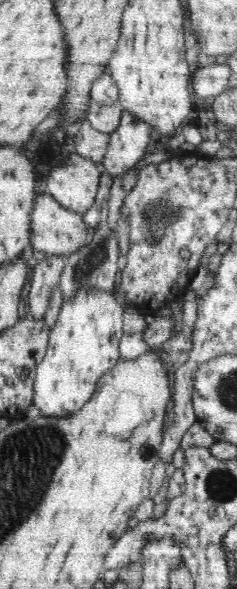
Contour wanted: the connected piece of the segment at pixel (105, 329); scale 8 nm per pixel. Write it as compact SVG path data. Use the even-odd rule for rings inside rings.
M104 290L79 291L70 301L64 301L56 326L49 332L46 355L38 363L33 384L33 405L41 416L70 416L90 400L98 380L120 360L119 342L125 335L123 315L125 303L116 293Z

